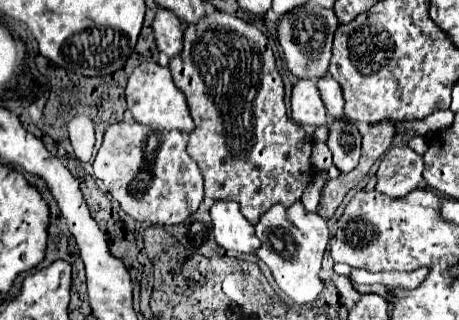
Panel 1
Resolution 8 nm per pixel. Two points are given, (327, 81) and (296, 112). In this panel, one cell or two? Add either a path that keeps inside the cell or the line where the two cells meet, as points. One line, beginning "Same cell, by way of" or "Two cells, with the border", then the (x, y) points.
Two cells, with the border (315, 81), (322, 102), (325, 104), (327, 115), (331, 119)

